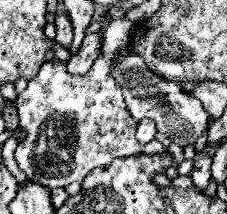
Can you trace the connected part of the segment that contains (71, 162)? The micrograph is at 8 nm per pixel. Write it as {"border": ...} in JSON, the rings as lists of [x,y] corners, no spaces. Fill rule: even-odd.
{"border":[[[116,17],[106,29],[104,29],[104,47],[100,57],[94,61],[92,69],[86,75],[70,75],[66,71],[66,65],[58,59],[44,63],[38,71],[38,75],[28,81],[28,87],[18,95],[16,107],[20,115],[20,127],[26,129],[28,137],[26,141],[18,143],[16,147],[16,163],[18,167],[26,173],[26,177],[32,183],[40,183],[42,187],[56,189],[56,187],[66,187],[72,181],[82,183],[82,179],[94,169],[94,167],[104,167],[110,161],[118,157],[128,157],[128,155],[138,154],[167,154],[165,147],[157,140],[149,142],[149,146],[144,146],[136,141],[136,127],[138,123],[128,115],[128,107],[124,103],[120,85],[114,83],[112,77],[112,57],[120,47],[126,47],[132,37],[132,27],[134,23],[128,21],[126,17]]]}

